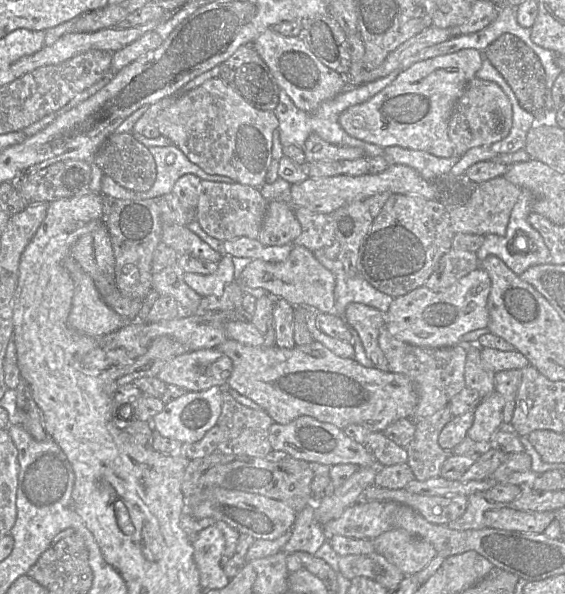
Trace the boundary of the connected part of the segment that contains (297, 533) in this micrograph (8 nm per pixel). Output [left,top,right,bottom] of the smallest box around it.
[282,504,327,555]

